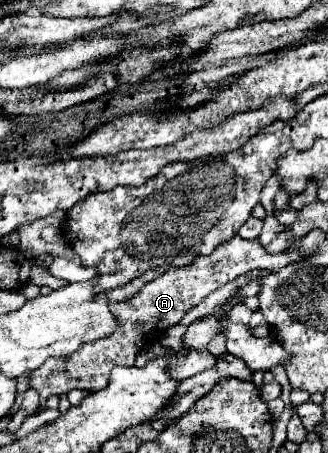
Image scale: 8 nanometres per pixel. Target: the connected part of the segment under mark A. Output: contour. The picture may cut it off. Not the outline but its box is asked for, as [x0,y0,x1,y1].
[29,234,299,410]

